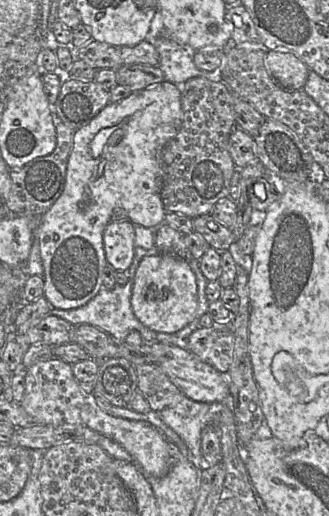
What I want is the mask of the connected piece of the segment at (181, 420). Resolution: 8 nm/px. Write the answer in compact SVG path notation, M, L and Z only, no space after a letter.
M183 395L179 403L159 411L162 421L184 441L188 448L188 458L200 470L204 469L201 432L214 421L213 413L219 413L221 405L219 402L195 402Z

